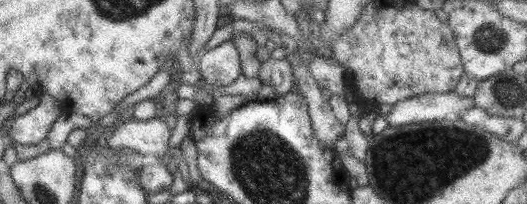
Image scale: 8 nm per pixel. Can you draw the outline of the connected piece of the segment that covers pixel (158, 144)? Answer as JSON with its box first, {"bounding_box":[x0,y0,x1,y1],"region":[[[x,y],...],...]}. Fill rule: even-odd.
{"bounding_box":[108,114,171,159],"region":[[[162,114],[144,121],[131,118],[120,126],[114,126],[108,137],[108,145],[115,150],[132,149],[149,159],[167,153],[171,124]]]}

